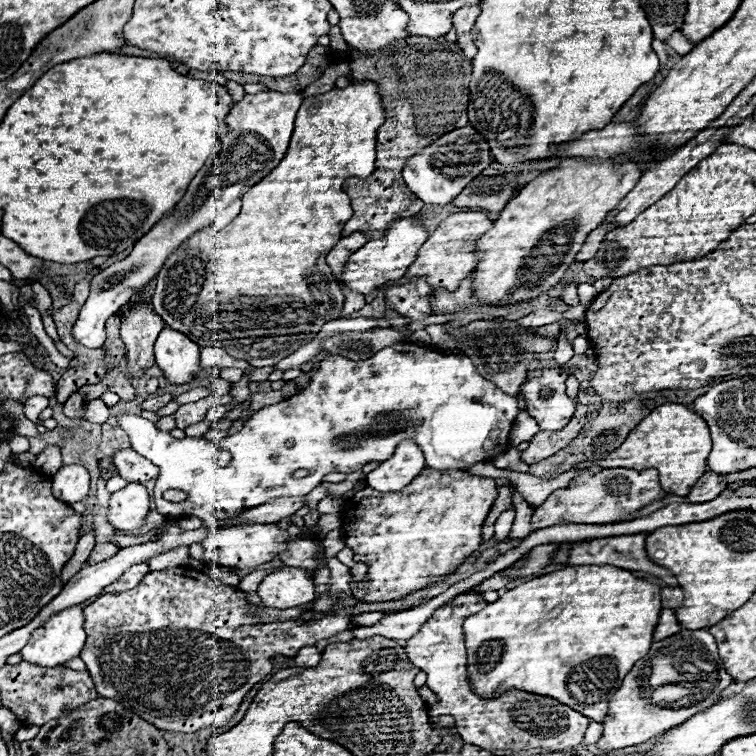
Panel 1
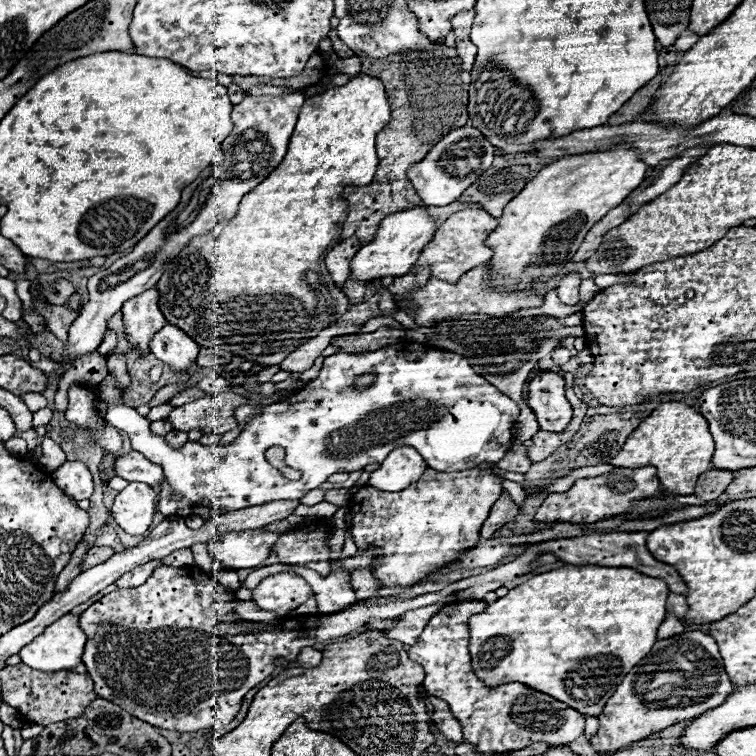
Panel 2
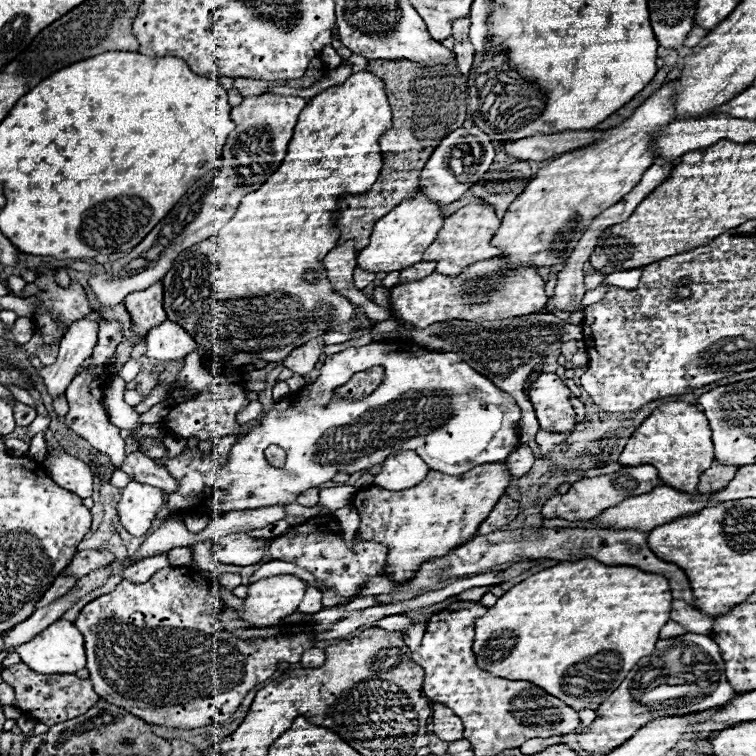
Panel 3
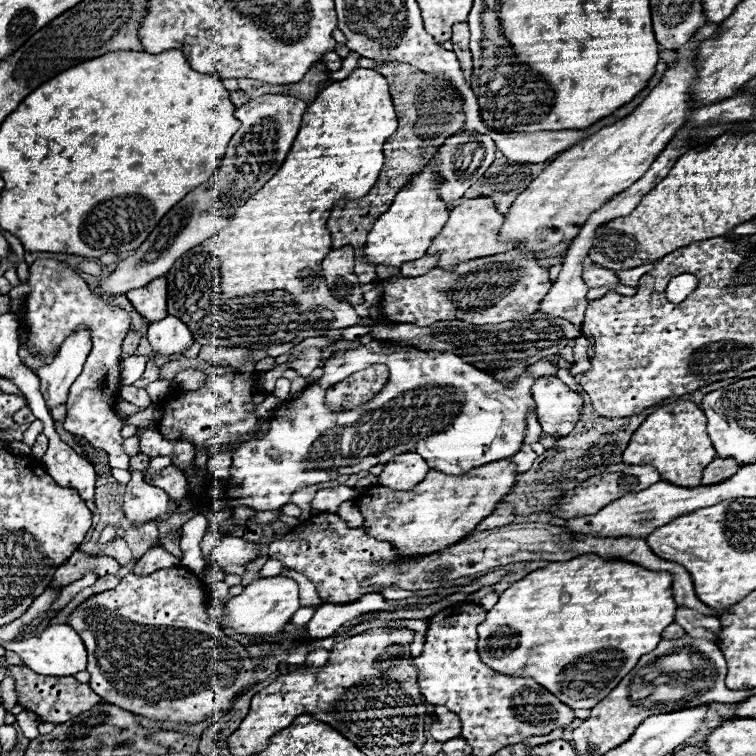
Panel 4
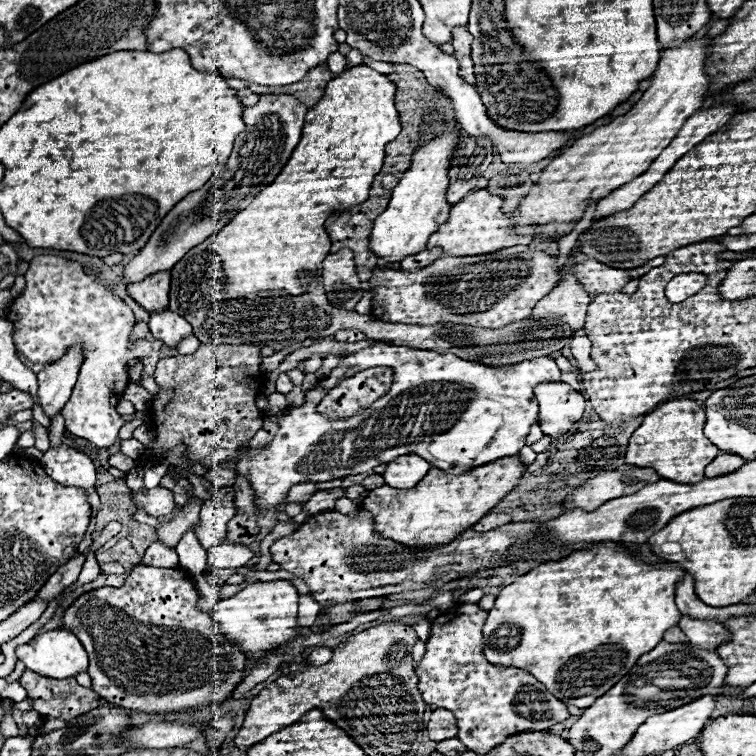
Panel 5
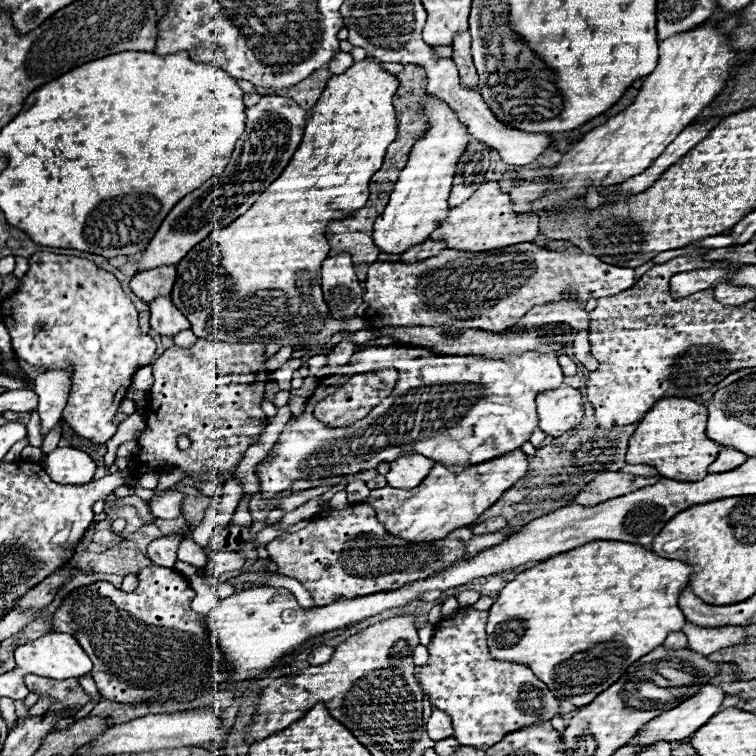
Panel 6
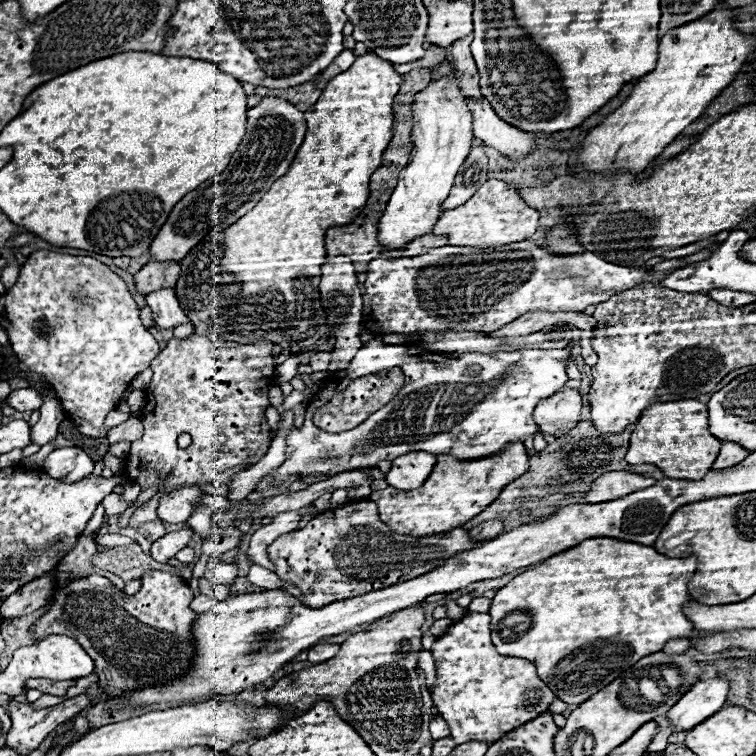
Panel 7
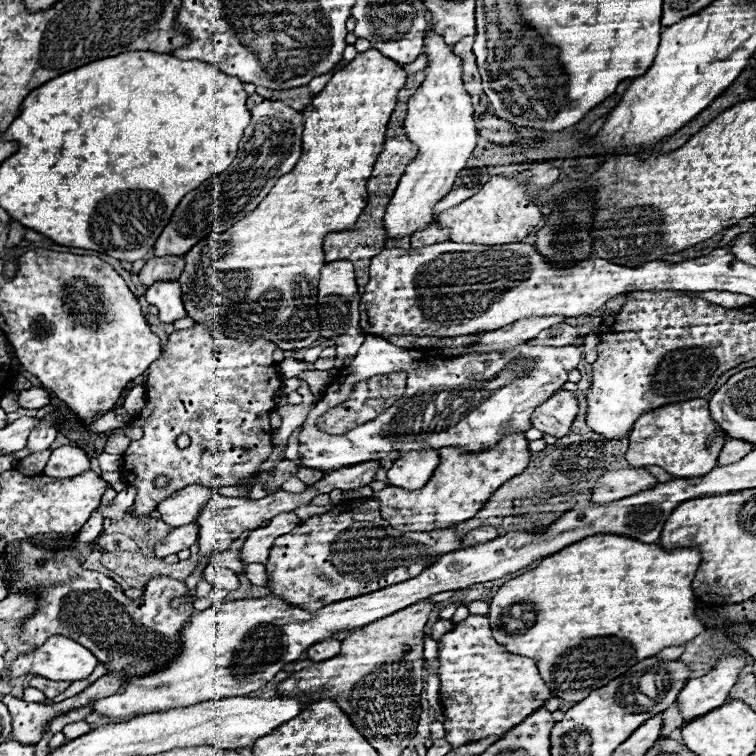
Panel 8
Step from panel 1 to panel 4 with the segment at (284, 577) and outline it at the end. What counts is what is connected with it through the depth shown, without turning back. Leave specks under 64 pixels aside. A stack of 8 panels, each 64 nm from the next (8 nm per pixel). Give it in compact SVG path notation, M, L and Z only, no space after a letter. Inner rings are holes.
M260 578L244 588L242 594L230 598L224 602L224 628L234 630L236 634L242 634L246 638L258 640L258 638L270 638L280 636L284 626L290 622L290 618L299 609L299 587L291 578Z

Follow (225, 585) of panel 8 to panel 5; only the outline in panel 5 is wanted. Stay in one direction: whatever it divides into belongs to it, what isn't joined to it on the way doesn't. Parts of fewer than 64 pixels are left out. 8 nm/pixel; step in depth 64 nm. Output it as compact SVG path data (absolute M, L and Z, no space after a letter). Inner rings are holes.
M224 544L208 552L208 564L212 570L242 568L252 556L254 552L250 548L244 548L242 544Z

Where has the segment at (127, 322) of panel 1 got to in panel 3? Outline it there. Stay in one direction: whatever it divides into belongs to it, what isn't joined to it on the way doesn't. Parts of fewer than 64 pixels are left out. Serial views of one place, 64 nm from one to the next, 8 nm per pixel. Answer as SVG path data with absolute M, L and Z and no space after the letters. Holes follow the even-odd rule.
M156 282L146 290L138 290L138 292L132 292L126 296L124 302L126 302L126 308L132 316L136 336L144 338L148 328L164 322L166 314L162 308L162 298L164 298L162 282Z

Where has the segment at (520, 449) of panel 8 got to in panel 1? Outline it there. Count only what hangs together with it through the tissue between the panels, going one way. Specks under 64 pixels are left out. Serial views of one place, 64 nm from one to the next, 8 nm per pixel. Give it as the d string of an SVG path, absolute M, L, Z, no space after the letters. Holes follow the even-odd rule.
M428 468L400 492L358 490L344 502L342 528L346 544L354 550L354 560L368 564L368 574L362 586L352 582L352 594L360 602L388 602L452 574L468 554L480 548L480 530L496 496L494 478Z

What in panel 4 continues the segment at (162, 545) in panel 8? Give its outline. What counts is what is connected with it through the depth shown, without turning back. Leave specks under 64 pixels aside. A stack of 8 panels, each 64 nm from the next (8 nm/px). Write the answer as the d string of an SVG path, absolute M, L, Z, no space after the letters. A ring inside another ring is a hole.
M152 546L146 550L146 554L134 564L132 572L136 574L150 574L152 570L160 570L160 568L174 568L178 566L178 558L172 556L170 552L166 552L162 546Z

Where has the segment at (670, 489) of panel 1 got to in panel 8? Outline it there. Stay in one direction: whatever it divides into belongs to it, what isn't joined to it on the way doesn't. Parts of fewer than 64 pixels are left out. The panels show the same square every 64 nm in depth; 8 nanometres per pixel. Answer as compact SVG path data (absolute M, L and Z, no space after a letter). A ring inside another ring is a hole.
M694 398L672 406L660 406L660 410L642 414L630 432L626 460L634 468L660 466L676 478L704 476L718 464L718 456L726 440L728 436L720 430L718 422L710 418L708 402Z

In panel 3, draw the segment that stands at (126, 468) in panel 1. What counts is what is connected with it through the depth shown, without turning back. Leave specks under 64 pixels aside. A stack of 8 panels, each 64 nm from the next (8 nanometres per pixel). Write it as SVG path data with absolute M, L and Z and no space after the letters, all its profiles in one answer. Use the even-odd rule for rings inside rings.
M142 452L128 454L126 460L124 460L122 470L130 478L136 478L138 482L144 482L144 484L162 488L166 494L174 494L178 490L178 486L180 486L180 482L168 474L168 468L166 466L154 464L154 460L148 458Z

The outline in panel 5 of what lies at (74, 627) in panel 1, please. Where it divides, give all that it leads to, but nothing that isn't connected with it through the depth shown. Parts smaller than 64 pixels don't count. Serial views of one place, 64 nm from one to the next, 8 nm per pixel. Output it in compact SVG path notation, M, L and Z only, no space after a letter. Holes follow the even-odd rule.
M62 628L34 636L28 644L16 648L16 656L26 670L42 672L40 662L52 662L52 678L64 680L88 670L88 654L80 640Z

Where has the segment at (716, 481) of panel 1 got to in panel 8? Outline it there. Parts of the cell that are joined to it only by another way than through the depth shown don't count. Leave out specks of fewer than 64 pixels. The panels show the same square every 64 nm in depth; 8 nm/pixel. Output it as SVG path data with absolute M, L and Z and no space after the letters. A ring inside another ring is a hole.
M730 438L724 446L724 450L720 452L720 458L718 458L718 466L726 466L728 462L738 462L740 458L744 458L744 454L748 454L750 450L754 448L752 442L746 442L746 440L740 440L740 438Z

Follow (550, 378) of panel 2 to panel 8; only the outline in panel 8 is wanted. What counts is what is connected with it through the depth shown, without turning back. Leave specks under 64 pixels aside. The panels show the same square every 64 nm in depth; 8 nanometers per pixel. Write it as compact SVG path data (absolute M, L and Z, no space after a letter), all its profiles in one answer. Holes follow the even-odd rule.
M558 390L552 398L540 404L532 414L532 426L550 436L568 434L574 418L578 414L578 400L574 392Z

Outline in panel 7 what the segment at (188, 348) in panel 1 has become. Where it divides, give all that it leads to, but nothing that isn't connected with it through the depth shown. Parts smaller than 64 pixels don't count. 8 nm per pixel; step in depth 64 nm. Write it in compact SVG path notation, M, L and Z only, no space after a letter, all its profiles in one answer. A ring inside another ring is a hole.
M160 288L146 294L146 302L154 312L154 322L160 328L174 328L188 322L188 316L182 312L174 288Z

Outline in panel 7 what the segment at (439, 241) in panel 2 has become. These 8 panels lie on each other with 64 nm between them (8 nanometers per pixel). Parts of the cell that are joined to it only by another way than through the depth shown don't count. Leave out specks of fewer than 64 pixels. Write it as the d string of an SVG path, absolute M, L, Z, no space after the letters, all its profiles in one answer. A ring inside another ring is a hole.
M488 180L480 190L462 206L444 210L434 226L434 234L448 234L450 244L456 246L478 246L478 248L496 248L504 244L514 244L530 238L538 230L540 212L530 208L520 198L520 192L510 188L502 180Z

